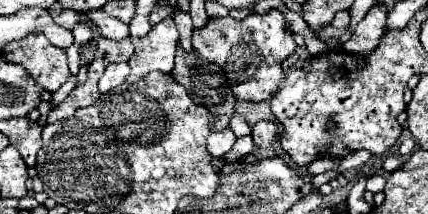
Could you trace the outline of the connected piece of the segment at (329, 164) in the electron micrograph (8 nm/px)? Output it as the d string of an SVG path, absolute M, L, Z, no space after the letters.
M335 157L335 159L315 159L309 167L307 167L307 171L309 171L309 175L317 175L317 173L323 173L323 171L329 171L329 169L335 169L337 165L339 165L339 157Z

